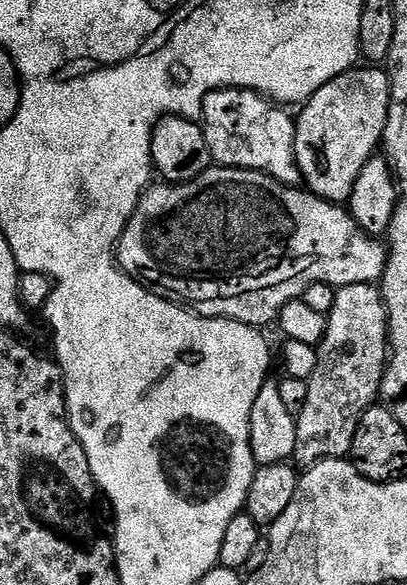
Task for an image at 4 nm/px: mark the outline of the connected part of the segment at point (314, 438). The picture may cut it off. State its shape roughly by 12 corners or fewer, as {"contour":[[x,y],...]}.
{"contour":[[336,292],[293,461],[346,458],[389,356],[382,292]]}

